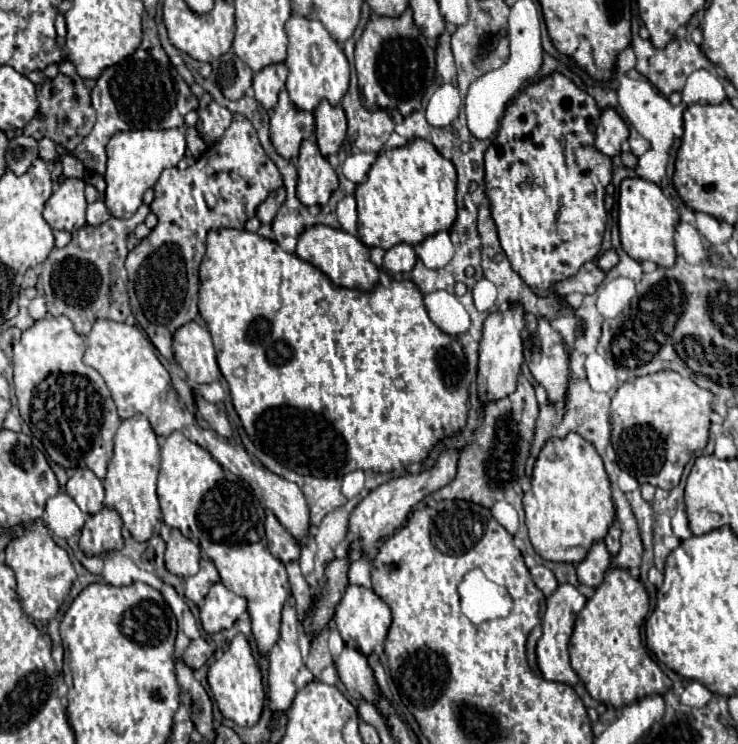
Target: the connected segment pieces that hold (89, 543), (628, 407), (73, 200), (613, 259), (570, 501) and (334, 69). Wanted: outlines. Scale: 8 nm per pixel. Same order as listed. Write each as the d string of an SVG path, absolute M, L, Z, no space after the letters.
M108 508L90 516L81 531L79 547L87 556L108 554L123 548L122 518Z
M656 372L650 376L636 378L618 388L612 398L612 446L618 454L620 466L630 472L640 484L652 484L662 490L672 490L678 486L686 462L702 450L708 442L710 414L712 414L712 392L698 388L690 378L678 372Z
M66 178L62 180L44 208L44 220L52 230L66 230L70 234L78 232L86 224L86 198L84 180Z
M608 250L608 252L604 252L600 258L598 258L598 266L602 268L602 270L610 270L610 268L614 268L618 264L618 254L614 252L614 250Z
M570 434L564 440L548 440L536 460L532 472L532 492L526 494L524 510L526 510L526 526L530 532L530 542L538 556L552 562L568 562L568 564L582 562L592 544L604 540L608 528L616 518L610 480L604 470L602 458L598 456L598 452L594 452L594 446L586 444L586 440L582 440L582 436L578 434Z
M294 14L286 22L286 34L288 34L286 90L290 94L292 104L304 112L314 112L320 100L328 100L332 106L338 106L342 96L348 92L350 82L350 66L340 44L332 40L332 36L326 32L326 28L322 28L322 24L318 24L318 20L306 20L298 14Z

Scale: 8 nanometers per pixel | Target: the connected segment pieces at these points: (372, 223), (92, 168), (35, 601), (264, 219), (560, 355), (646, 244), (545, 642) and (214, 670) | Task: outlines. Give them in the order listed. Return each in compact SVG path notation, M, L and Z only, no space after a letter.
M416 138L404 148L380 152L368 172L366 182L356 186L354 196L358 213L358 234L368 248L378 246L388 250L400 242L420 244L424 238L436 232L450 230L456 220L456 168L450 160L442 158L430 142Z
M144 12L142 28L144 38L140 48L126 60L116 66L110 66L102 72L96 88L92 90L92 106L96 108L96 124L92 132L84 138L80 148L74 150L74 156L86 166L88 172L104 174L106 170L106 144L120 130L162 130L162 128L182 128L184 114L190 110L198 110L198 100L194 96L188 99L178 98L178 90L174 90L172 68L166 52L160 46L158 30L154 24L154 12Z
M36 522L32 530L28 530L22 538L14 538L6 546L6 564L16 574L18 600L22 604L22 610L36 628L46 630L48 622L58 614L62 602L70 592L72 582L76 580L76 572L68 552L56 546L56 542L52 540L42 522Z
M278 188L274 190L258 208L258 218L262 224L270 224L278 212L278 208L284 204L284 198L286 198L286 190L284 188Z
M538 320L538 324L528 324L524 328L522 340L524 340L524 358L526 358L526 364L532 372L532 376L536 378L538 384L542 384L546 388L548 400L552 404L558 404L560 400L566 398L568 376L570 376L570 362L568 362L568 354L566 354L562 336L550 326L548 320Z
M626 178L620 184L620 240L622 248L634 256L634 260L650 260L658 266L672 266L676 262L674 248L674 232L680 222L680 216L672 202L662 194L658 184L642 180L642 178Z
M572 584L558 586L558 590L548 598L548 610L542 618L542 638L538 640L538 646L536 646L536 658L538 658L538 668L542 670L542 676L550 682L562 682L568 686L574 686L578 682L578 674L570 666L568 642L574 630L576 616L584 608L584 604L586 604L586 598Z
M238 634L230 642L228 650L222 654L220 660L210 664L208 684L210 684L212 696L218 704L218 710L222 712L224 718L236 722L238 726L254 726L260 720L266 694L264 694L264 688L262 688L262 676L260 676L258 664L252 656L252 648L242 634Z

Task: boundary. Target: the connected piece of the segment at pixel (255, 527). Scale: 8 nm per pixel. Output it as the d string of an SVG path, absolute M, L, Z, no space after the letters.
M172 432L162 446L156 492L164 524L178 528L186 538L196 542L216 564L222 584L248 600L256 648L260 654L268 654L280 640L282 608L290 598L290 584L284 564L268 550L264 506L254 506L250 486L226 472L204 448L190 442L182 432Z

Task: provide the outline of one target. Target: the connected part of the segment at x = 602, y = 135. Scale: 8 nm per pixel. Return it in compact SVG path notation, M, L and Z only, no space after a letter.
M604 110L602 120L596 128L596 150L602 152L604 156L618 156L622 150L622 142L628 138L628 128L624 120L614 112Z

